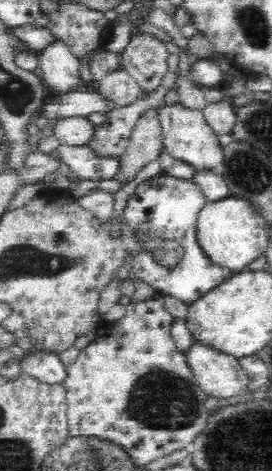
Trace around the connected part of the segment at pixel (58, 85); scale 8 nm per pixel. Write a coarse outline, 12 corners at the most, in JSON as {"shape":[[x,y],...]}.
{"shape":[[60,39],[40,53],[49,97],[82,86],[82,60]]}

